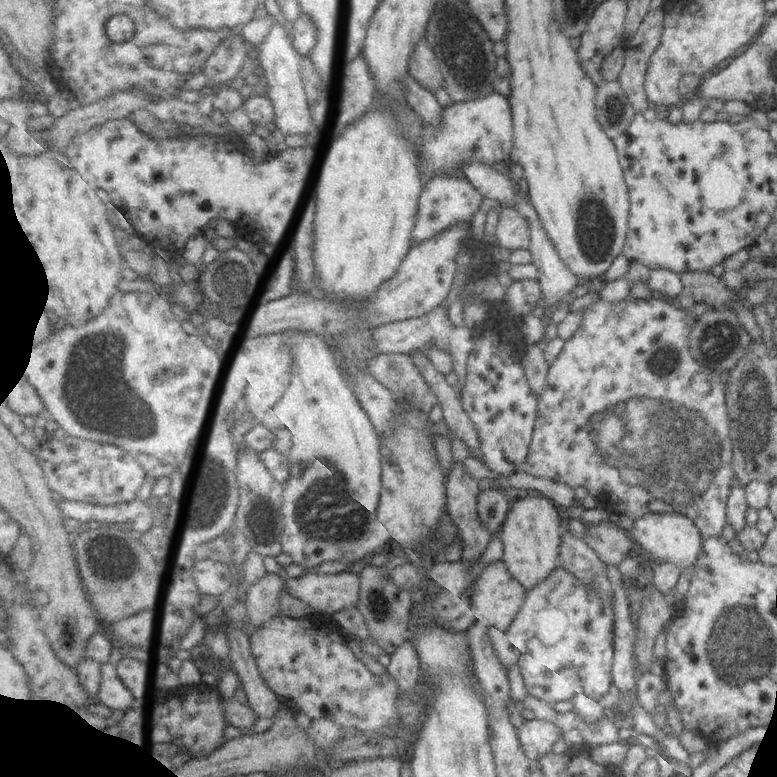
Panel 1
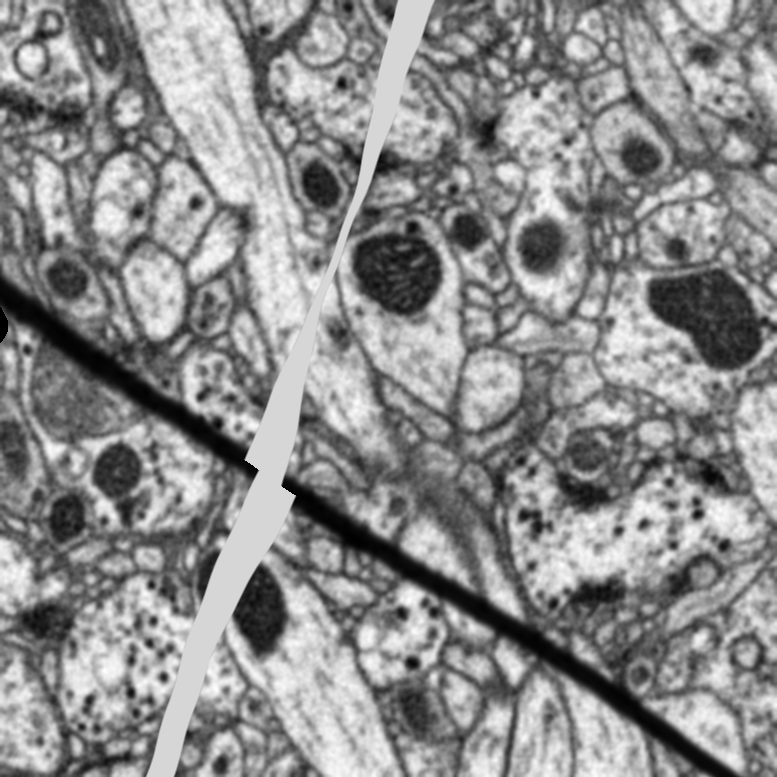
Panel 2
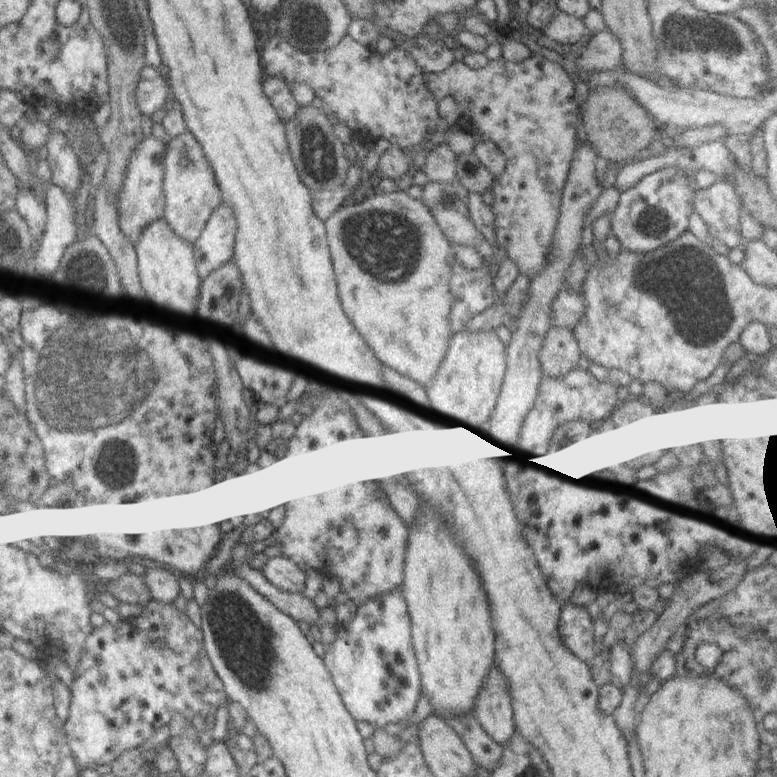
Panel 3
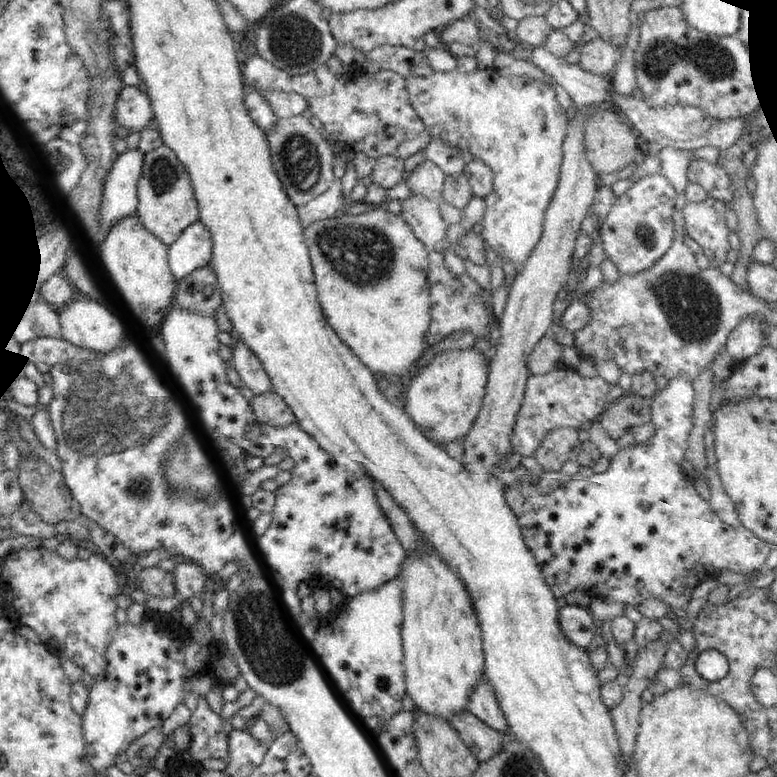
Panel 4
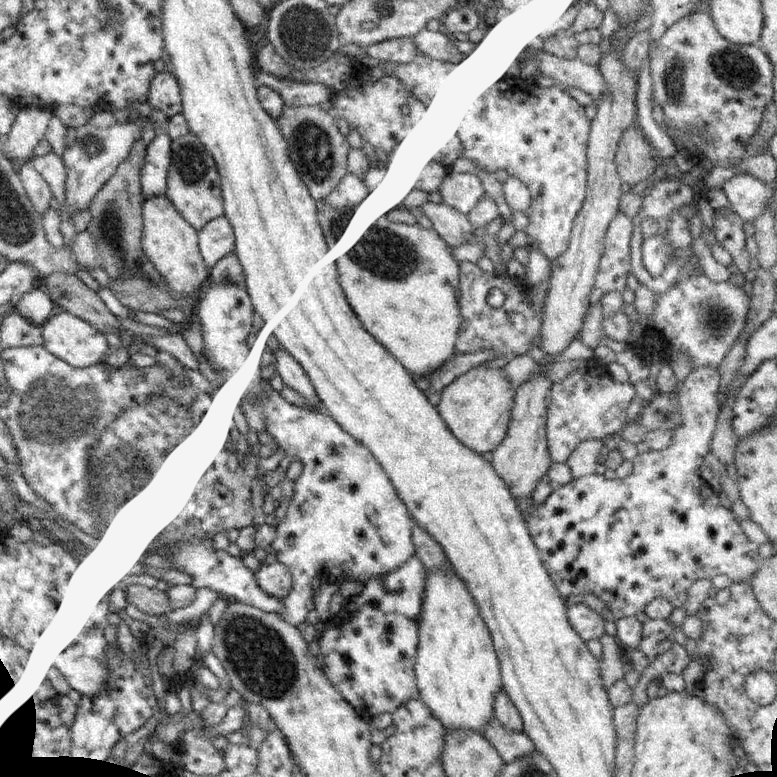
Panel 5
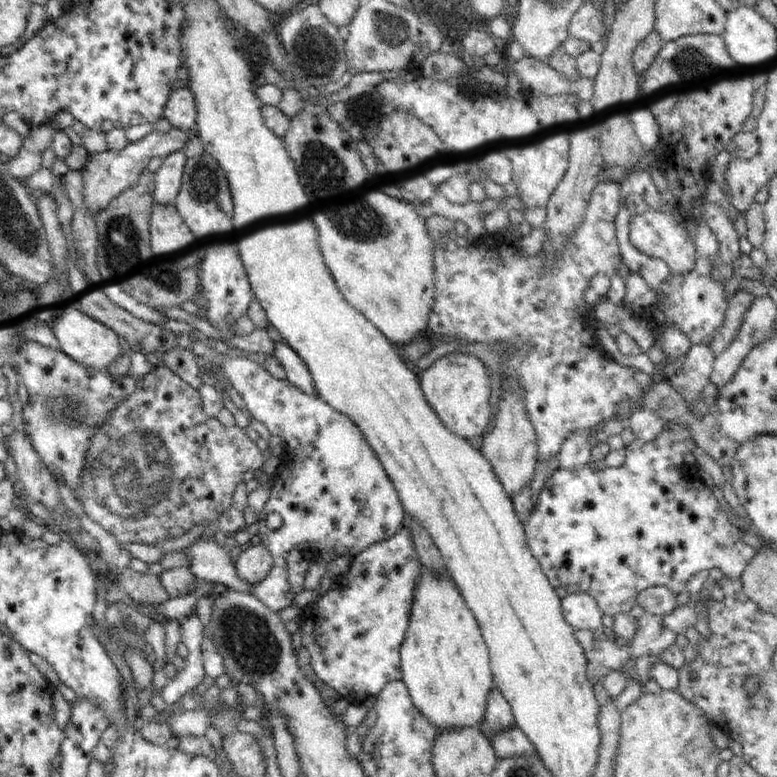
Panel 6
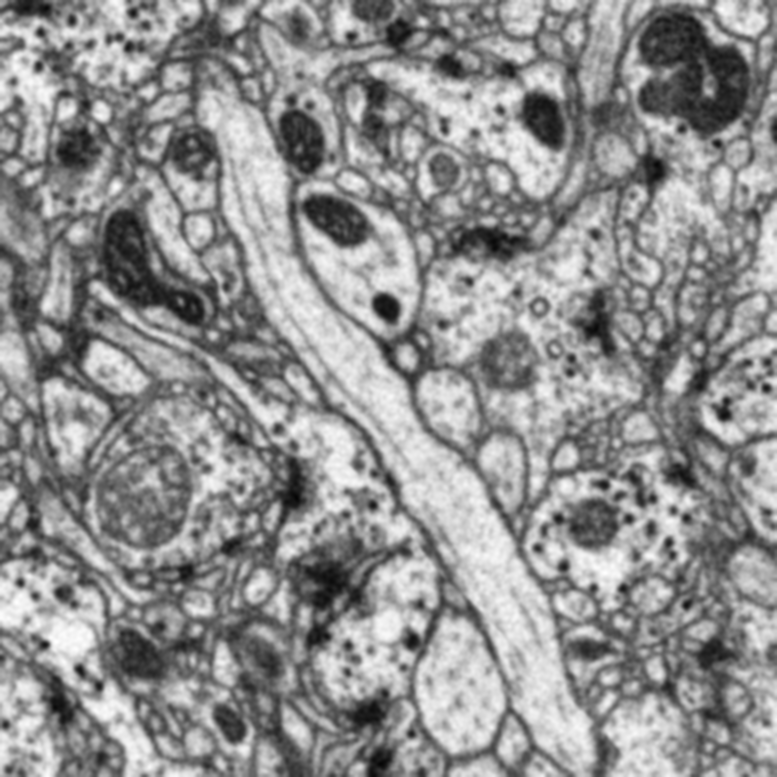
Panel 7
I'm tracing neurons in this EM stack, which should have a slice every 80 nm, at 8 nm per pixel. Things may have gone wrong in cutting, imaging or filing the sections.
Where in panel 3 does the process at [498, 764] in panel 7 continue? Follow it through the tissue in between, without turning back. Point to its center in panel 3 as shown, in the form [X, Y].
[447, 758]

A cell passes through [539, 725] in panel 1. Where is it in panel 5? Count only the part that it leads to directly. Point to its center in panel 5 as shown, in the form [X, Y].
[164, 94]

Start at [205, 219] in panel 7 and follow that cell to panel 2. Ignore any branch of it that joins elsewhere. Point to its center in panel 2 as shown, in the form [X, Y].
[221, 243]

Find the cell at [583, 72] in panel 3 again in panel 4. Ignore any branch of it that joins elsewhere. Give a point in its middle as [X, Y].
[599, 57]

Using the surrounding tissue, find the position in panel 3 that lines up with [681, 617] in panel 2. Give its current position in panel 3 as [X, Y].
[691, 597]

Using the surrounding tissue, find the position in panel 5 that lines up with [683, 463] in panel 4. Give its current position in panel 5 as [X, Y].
[704, 466]

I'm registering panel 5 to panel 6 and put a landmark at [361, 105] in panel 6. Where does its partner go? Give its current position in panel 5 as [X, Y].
[345, 80]

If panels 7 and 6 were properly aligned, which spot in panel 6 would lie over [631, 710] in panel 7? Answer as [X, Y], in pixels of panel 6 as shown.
[640, 718]

